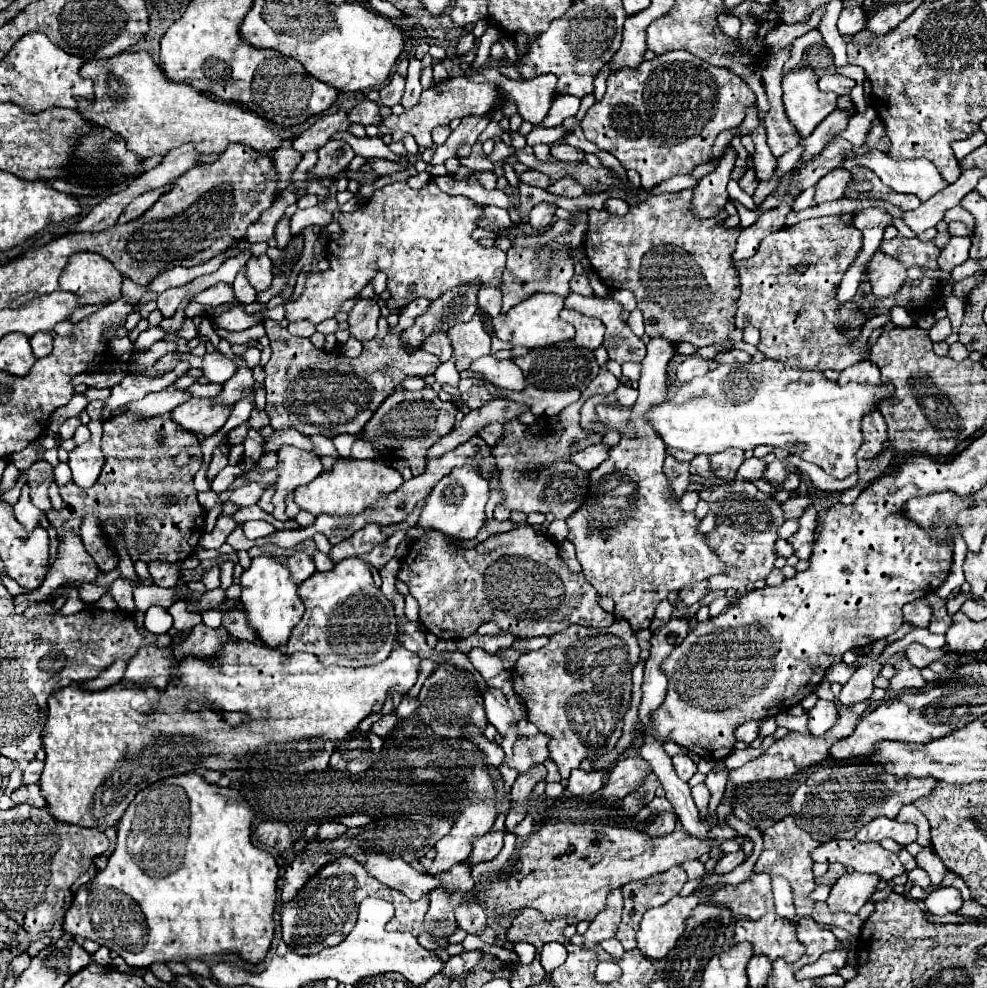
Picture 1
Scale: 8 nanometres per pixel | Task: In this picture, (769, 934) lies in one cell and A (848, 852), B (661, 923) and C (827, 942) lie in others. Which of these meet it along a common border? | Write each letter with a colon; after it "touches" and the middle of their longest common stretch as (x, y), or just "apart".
A: apart
B: apart
C: touches (800, 941)

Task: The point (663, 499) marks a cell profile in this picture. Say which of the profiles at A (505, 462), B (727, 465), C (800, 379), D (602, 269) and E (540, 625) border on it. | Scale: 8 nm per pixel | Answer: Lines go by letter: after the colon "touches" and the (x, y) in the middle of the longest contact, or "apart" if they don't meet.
A: touches (584, 499)
B: apart
C: touches (651, 426)
D: touches (665, 339)
E: touches (590, 584)

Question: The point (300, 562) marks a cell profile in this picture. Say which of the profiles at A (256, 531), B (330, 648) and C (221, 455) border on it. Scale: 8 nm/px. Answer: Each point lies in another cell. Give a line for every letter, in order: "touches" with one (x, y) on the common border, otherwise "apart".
A: apart
B: touches (308, 577)
C: apart

